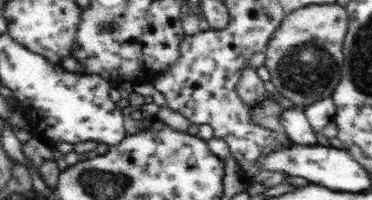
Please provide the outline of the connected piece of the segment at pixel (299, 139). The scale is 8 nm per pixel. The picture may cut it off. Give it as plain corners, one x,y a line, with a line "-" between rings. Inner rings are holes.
297,106
289,107
277,116
277,120
283,126
287,137
292,142
306,144
307,146
318,144
315,131
307,120
304,109
300,109

